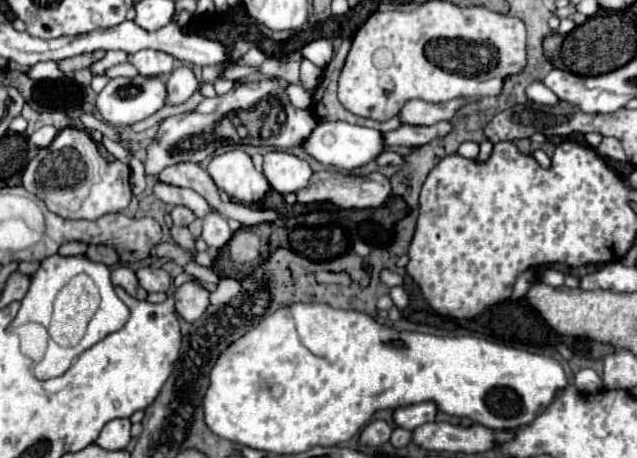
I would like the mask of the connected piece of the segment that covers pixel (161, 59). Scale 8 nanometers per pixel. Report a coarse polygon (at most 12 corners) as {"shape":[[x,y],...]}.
{"shape":[[150,48],[130,54],[140,74],[164,76],[174,68],[172,56]]}

